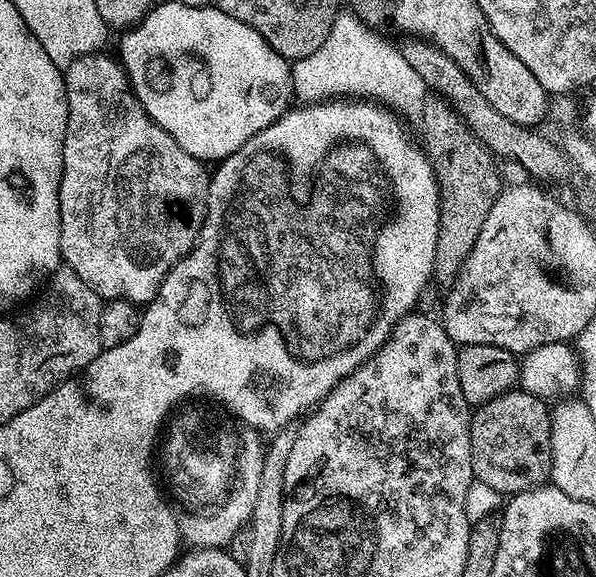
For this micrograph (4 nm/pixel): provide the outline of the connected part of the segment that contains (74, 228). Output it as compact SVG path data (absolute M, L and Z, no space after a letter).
M107 53L86 55L73 61L73 65L69 65L65 69L63 76L67 94L67 128L65 129L65 149L63 150L63 172L59 178L62 262L69 269L73 269L73 273L77 273L77 277L81 277L81 281L85 281L85 285L89 285L89 289L96 291L100 299L104 301L128 299L130 303L146 305L161 289L161 281L165 281L165 277L171 272L173 265L177 265L177 261L181 261L193 249L201 225L205 221L207 194L211 181L208 168L203 168L206 166L200 160L185 153L185 149L181 149L181 145L177 145L177 141L173 141L173 137L169 137L169 133L165 133L165 129L161 129L161 125L157 125L151 120L149 113L145 113L141 101L131 89L131 82L127 79L122 66L112 56L111 59Z

